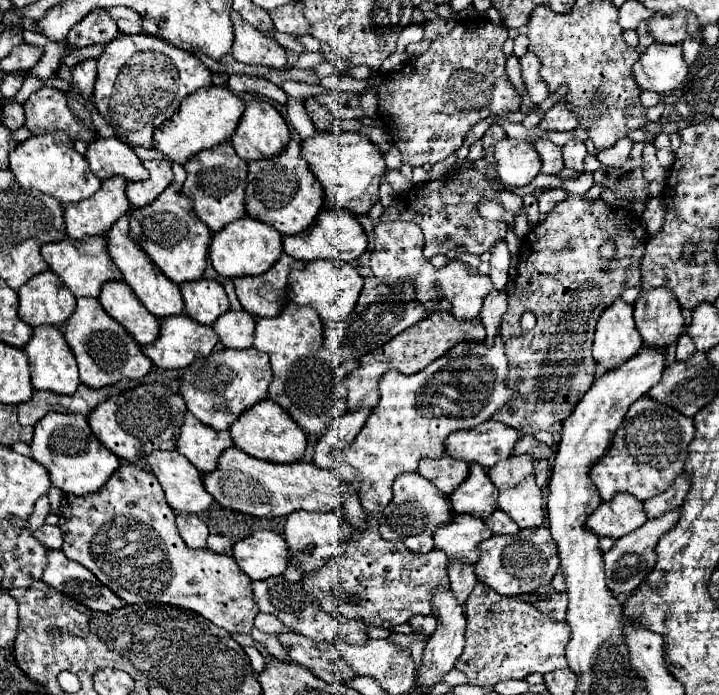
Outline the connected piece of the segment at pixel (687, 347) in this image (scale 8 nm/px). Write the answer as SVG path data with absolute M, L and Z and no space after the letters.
M686 335L680 339L680 343L678 343L678 347L676 347L676 361L682 361L682 363L686 363L692 355L694 355L694 351L696 351L696 347L694 347L694 343L692 343L692 339L688 339Z

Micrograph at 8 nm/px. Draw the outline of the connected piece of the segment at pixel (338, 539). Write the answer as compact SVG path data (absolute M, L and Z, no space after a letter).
M294 511L288 515L282 537L288 543L288 565L296 565L302 575L310 575L320 571L320 567L326 563L326 559L342 555L348 539L350 539L352 527L342 521L342 515L338 513L312 513L312 511Z

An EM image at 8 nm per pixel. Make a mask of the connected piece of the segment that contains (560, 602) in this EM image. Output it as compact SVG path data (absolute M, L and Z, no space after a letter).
M552 583L540 585L536 591L550 591L550 597L548 597L546 601L538 601L536 607L538 607L542 613L550 615L552 619L562 621L562 619L564 619L564 613L566 613L566 607L568 607L568 597L566 597L566 593L556 593L556 589L552 587Z

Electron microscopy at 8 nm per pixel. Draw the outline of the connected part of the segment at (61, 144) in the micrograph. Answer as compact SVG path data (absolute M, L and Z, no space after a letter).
M60 131L46 135L32 135L24 143L18 143L10 151L10 171L16 175L16 181L22 187L50 193L62 205L88 199L100 187L100 179L90 171L84 155L80 155L74 149L72 139Z

